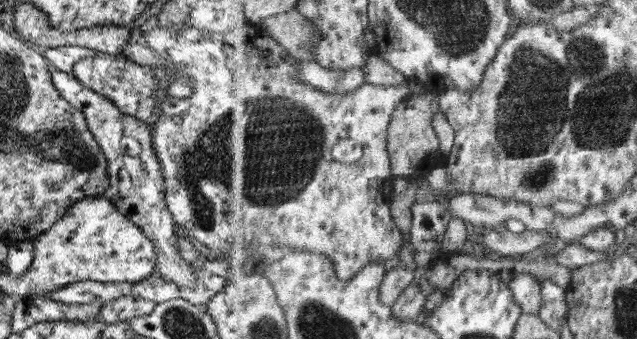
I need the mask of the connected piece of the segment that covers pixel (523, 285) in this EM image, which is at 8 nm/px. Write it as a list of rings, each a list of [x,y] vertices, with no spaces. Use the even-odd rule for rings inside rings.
[[[523,273],[509,285],[524,314],[541,315],[541,306],[544,305],[544,285],[541,279],[531,273]]]

